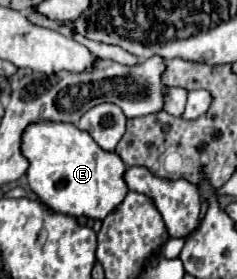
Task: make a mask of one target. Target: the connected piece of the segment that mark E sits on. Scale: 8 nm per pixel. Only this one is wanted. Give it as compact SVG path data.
M45 122L45 124L31 124L25 130L23 142L21 142L21 152L29 160L29 170L27 170L27 180L31 190L55 212L67 214L73 218L85 216L89 220L105 220L111 212L119 208L119 204L125 200L129 188L125 182L125 172L127 164L117 156L115 152L103 150L89 132L79 130L75 124L57 124L57 122Z

